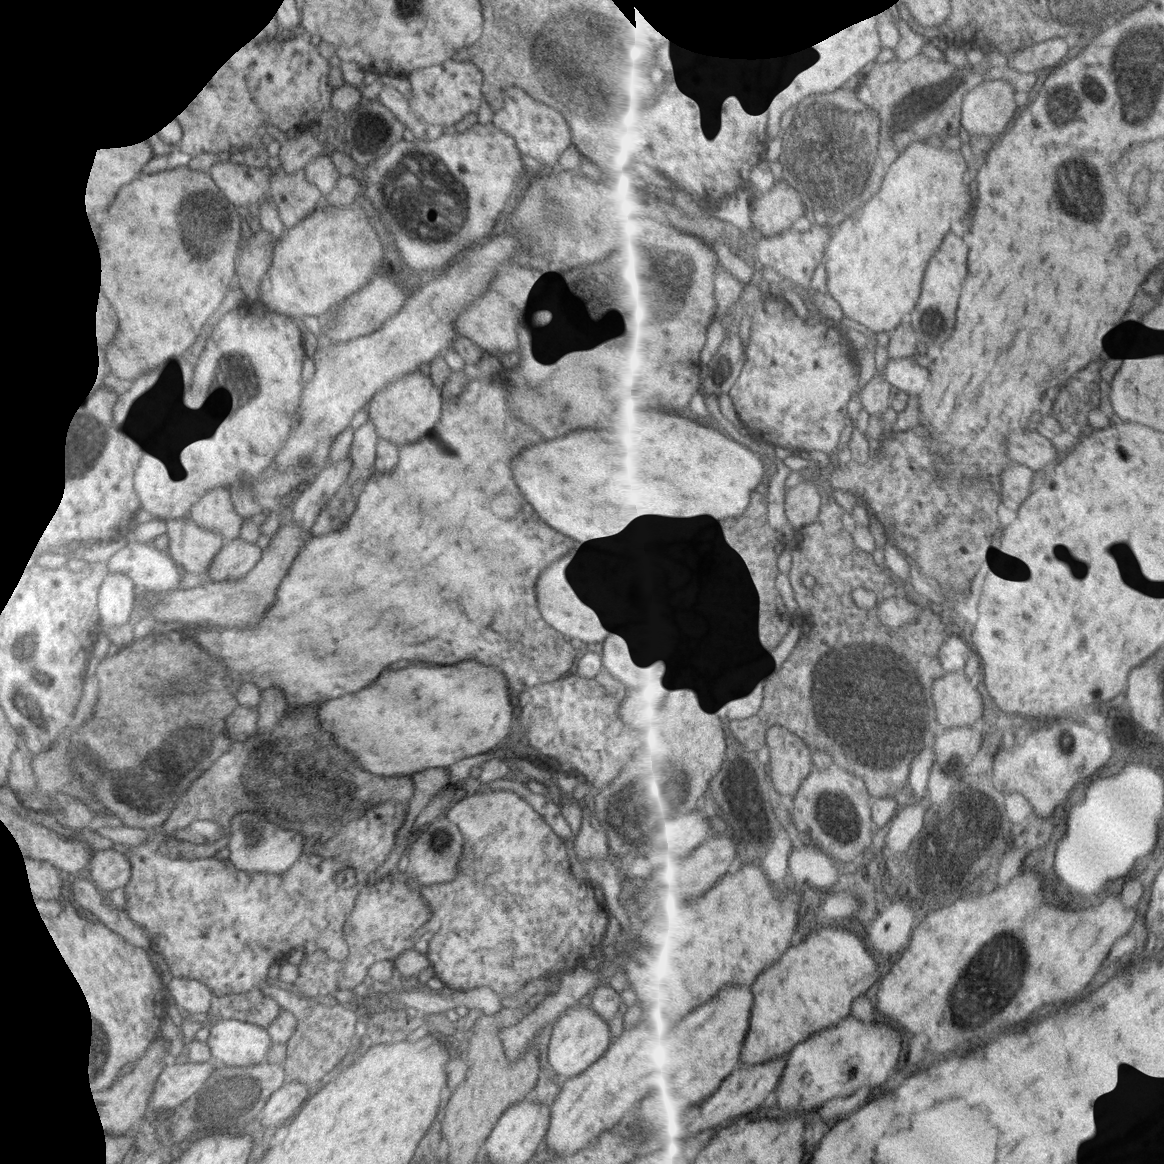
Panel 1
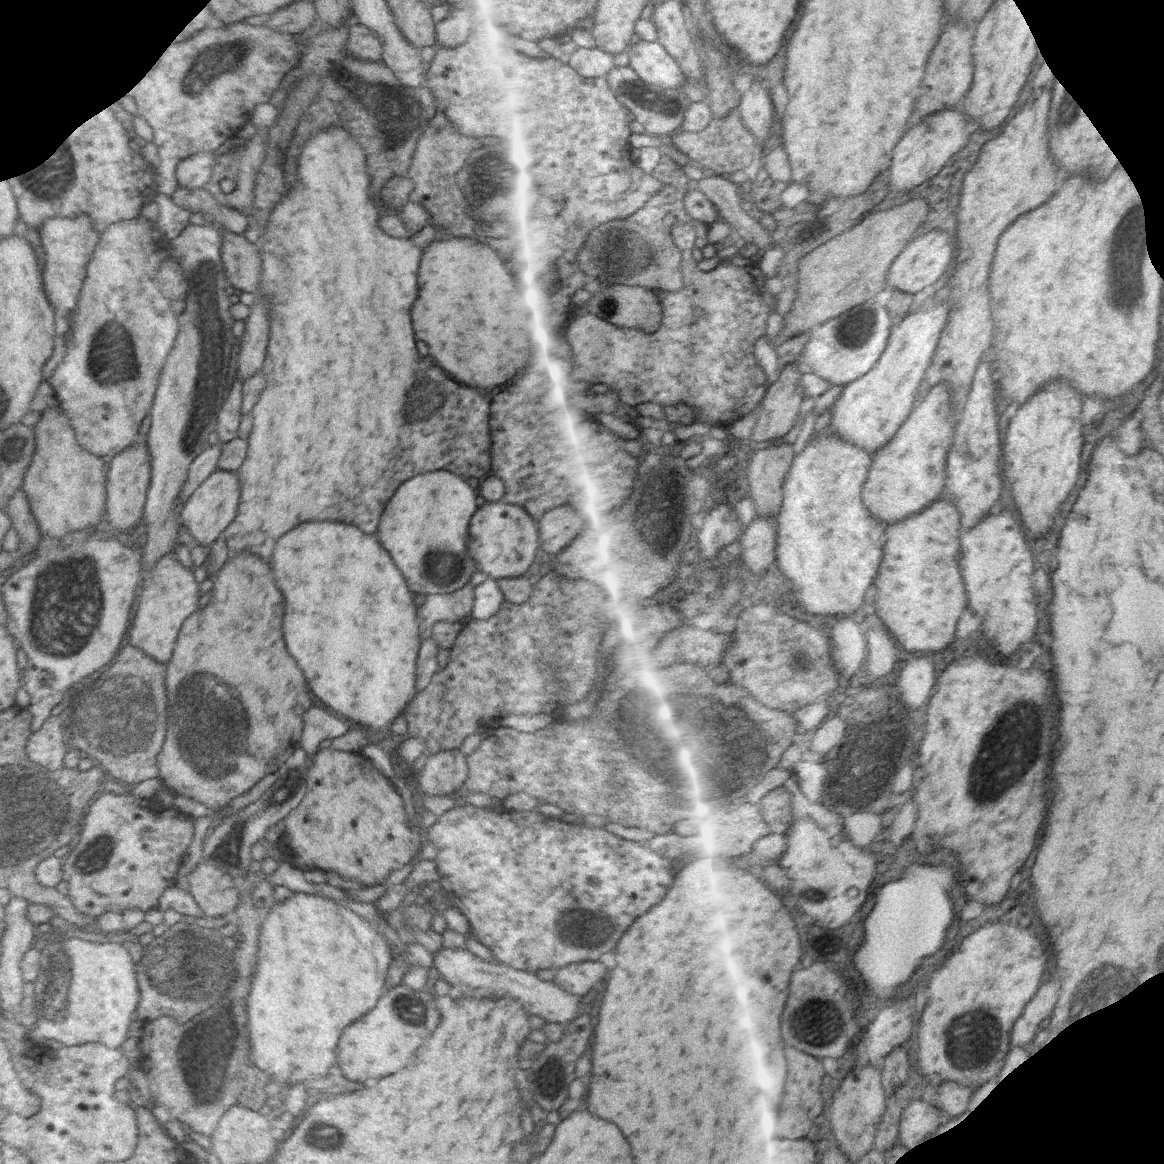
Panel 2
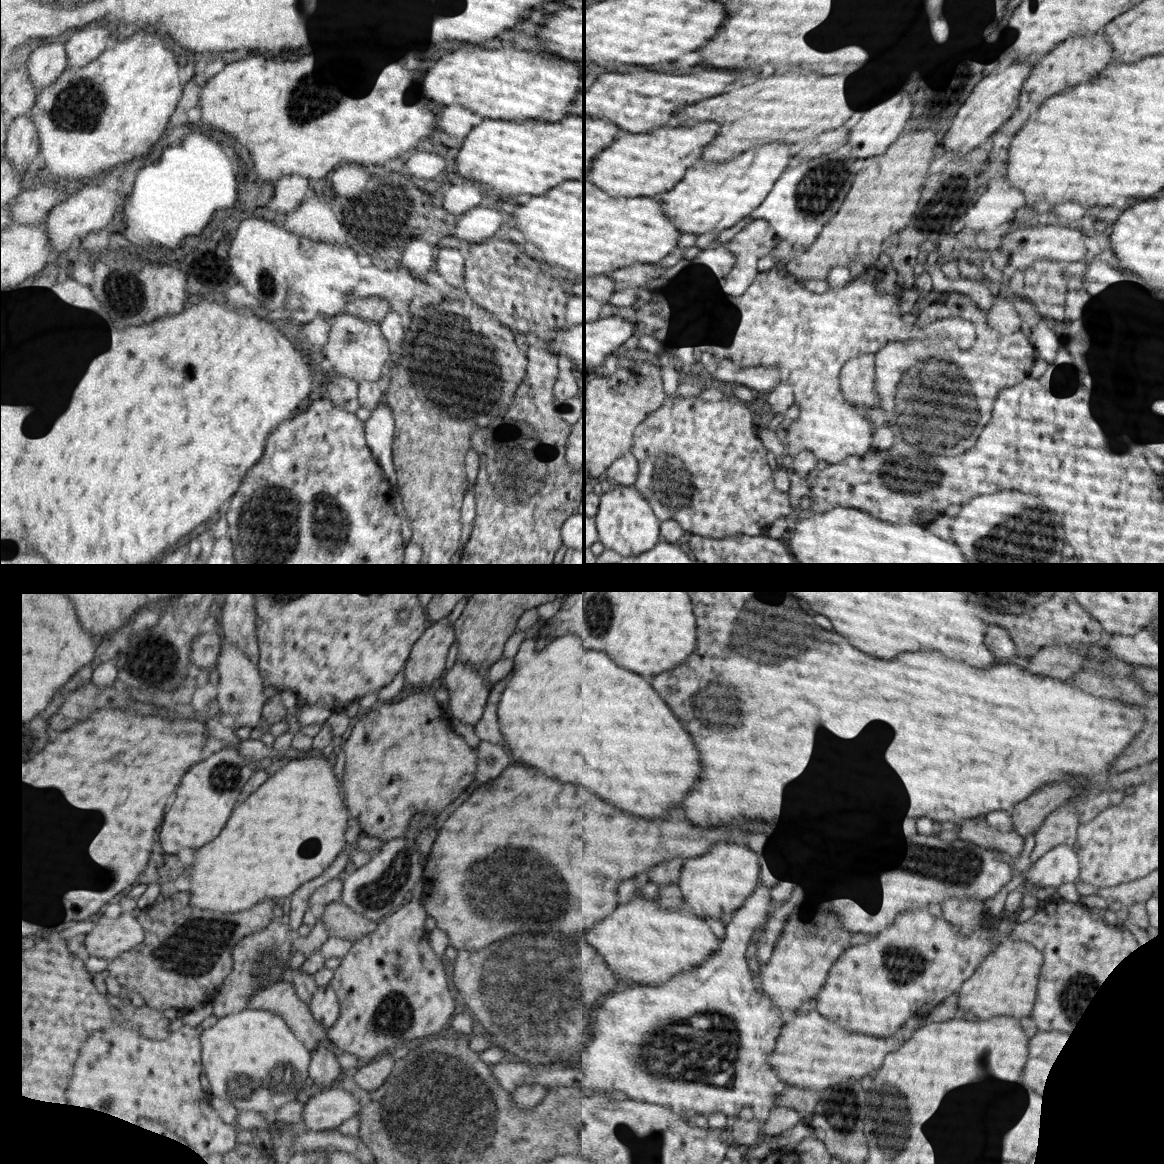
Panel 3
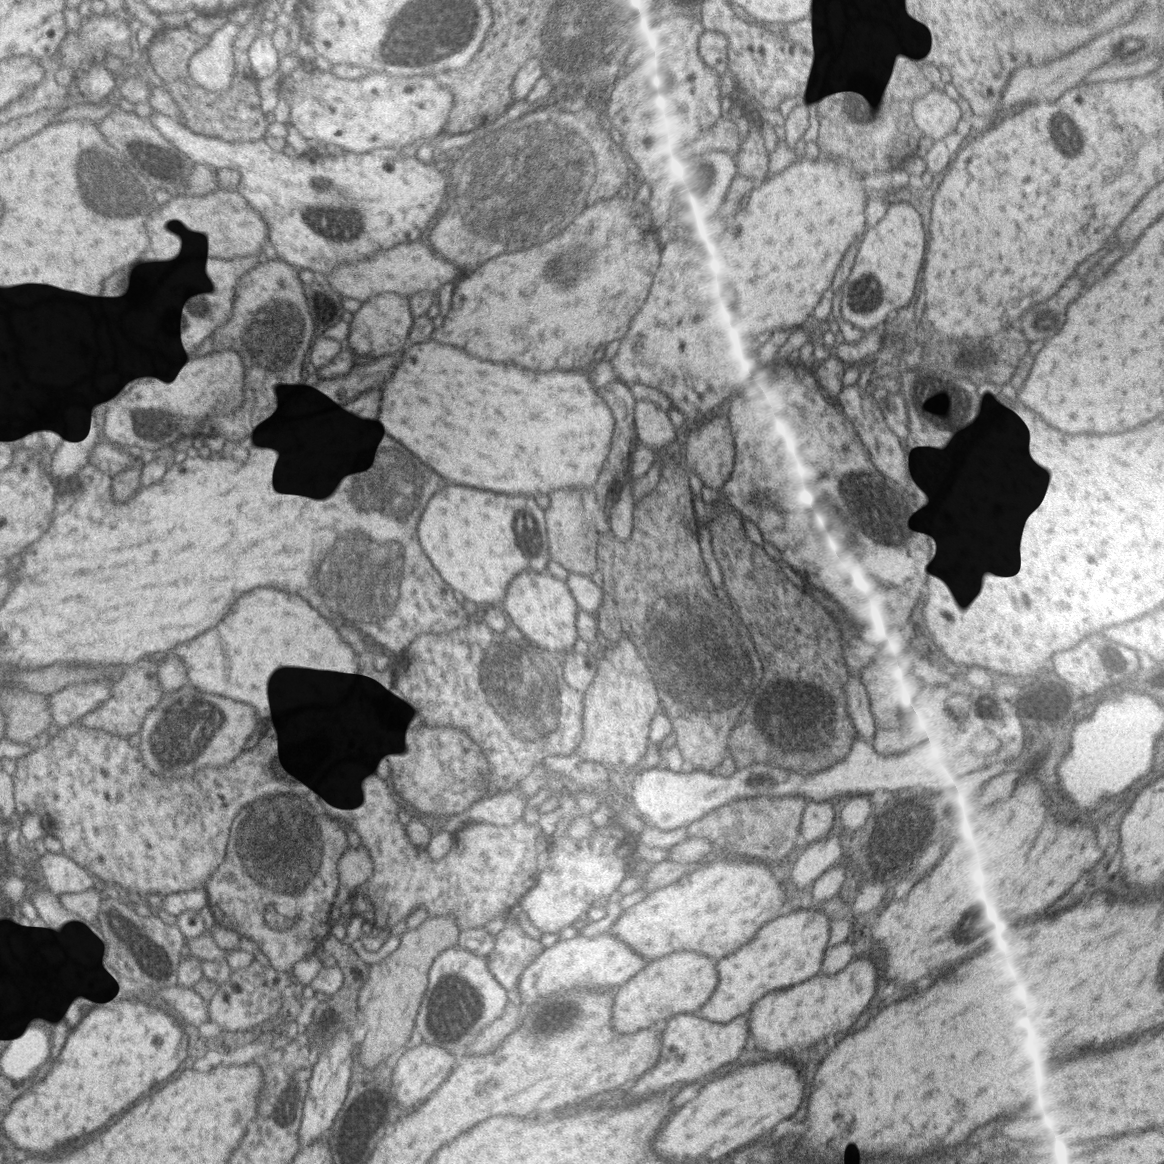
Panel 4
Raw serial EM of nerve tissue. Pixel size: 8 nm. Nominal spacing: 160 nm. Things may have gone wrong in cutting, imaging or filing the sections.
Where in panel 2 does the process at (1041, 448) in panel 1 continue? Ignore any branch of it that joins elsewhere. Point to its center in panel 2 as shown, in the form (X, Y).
(471, 975)

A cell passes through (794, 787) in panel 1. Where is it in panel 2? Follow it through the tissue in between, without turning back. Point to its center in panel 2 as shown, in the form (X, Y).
(689, 644)

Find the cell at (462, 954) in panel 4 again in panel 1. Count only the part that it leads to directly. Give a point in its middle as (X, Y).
(582, 1035)

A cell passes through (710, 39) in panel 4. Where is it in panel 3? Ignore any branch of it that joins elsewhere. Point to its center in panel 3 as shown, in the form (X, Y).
(324, 1005)

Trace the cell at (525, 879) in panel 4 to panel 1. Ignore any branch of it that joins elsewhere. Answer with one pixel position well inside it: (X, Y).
(507, 917)

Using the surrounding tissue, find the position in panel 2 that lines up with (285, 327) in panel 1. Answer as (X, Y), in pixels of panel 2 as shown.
(103, 440)

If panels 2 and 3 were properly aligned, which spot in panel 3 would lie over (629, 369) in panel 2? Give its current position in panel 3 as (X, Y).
(793, 395)

